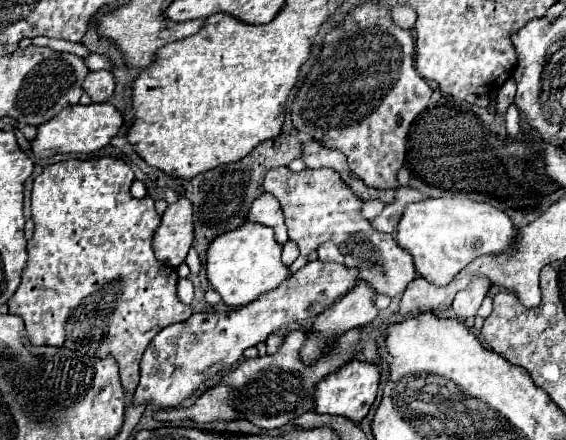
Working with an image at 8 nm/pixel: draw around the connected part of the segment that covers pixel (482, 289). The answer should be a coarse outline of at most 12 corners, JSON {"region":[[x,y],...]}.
{"region":[[476,278],[456,294],[454,316],[462,322],[476,316],[490,286]]}

